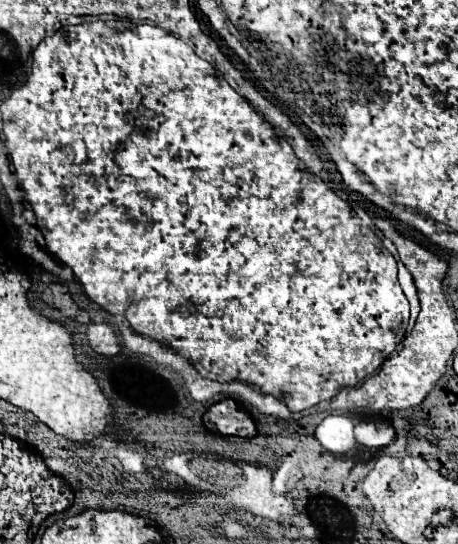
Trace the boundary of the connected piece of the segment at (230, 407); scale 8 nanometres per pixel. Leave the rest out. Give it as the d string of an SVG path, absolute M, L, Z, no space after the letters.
M222 399L214 403L204 413L204 425L218 435L236 435L252 439L256 437L256 423L252 421L252 415L248 409L234 399Z

